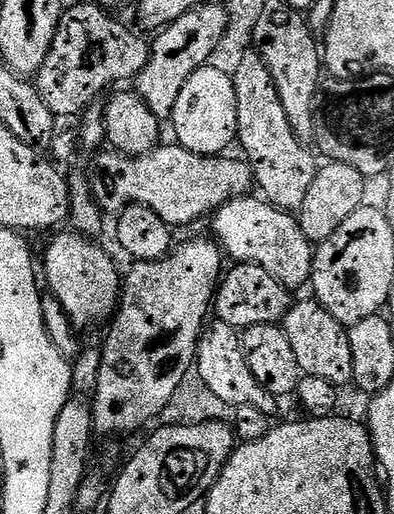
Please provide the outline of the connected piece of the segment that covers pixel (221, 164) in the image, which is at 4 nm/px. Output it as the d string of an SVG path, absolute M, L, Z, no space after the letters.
M176 143L165 144L138 157L108 151L94 159L92 196L106 214L120 214L130 205L146 205L170 227L189 225L200 217L208 218L228 201L246 196L254 188L253 169L244 159L236 161L230 155L204 157Z

